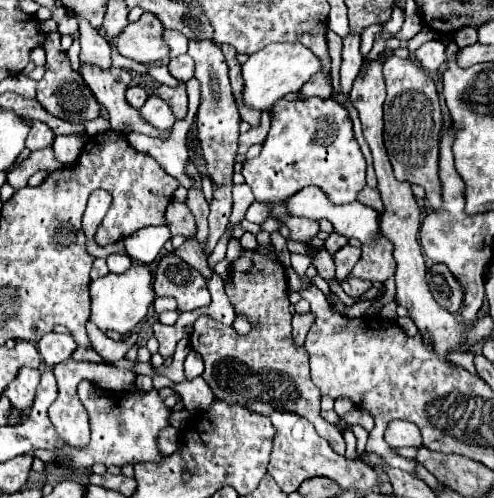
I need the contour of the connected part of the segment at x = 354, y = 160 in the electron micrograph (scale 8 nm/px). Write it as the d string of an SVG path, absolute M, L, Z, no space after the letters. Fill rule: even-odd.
M282 98L280 102L276 102L276 106L272 106L270 114L272 114L272 128L262 144L262 152L256 158L244 162L242 176L246 178L246 184L252 188L256 200L270 206L270 218L276 218L288 226L290 230L288 240L308 244L320 230L318 220L292 216L286 210L290 194L296 194L306 186L318 186L332 204L348 204L356 200L358 192L366 186L366 160L354 138L348 110L336 98L306 98L300 102L288 102Z

